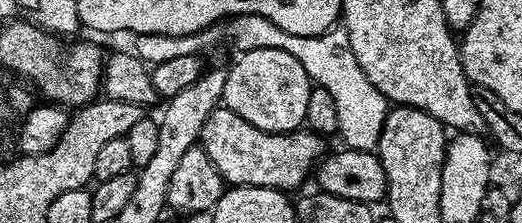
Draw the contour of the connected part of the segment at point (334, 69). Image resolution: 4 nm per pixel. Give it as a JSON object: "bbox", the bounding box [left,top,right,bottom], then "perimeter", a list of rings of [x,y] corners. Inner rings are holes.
{"bbox":[311,25,390,152],"perimeter":[[[343,25],[316,35],[316,75],[311,80],[334,97],[334,106],[338,108],[338,135],[344,138],[343,146],[353,151],[375,152],[390,101],[372,84],[370,77],[366,77],[362,65],[358,65],[358,57],[354,57],[354,49],[350,49],[350,37]]]}

